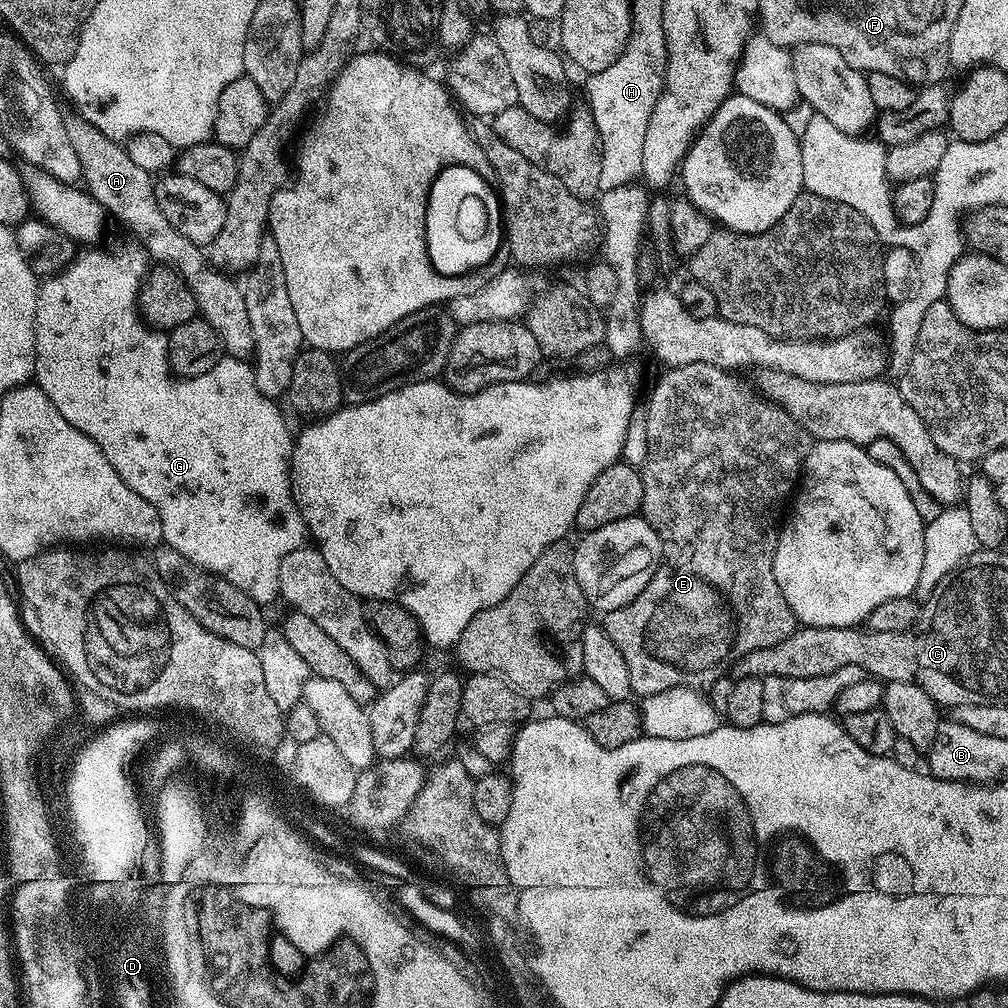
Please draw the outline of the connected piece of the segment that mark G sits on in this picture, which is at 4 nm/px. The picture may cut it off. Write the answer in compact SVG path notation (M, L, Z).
M84 250L84 253L77 258L76 262L69 266L65 272L60 272L57 276L52 276L48 281L39 285L36 294L36 370L34 373L35 383L50 398L50 402L54 402L54 406L58 410L58 414L62 414L62 418L66 418L68 422L78 430L82 430L95 444L102 450L102 454L106 454L106 458L110 462L110 466L114 466L114 470L118 470L118 474L122 478L122 482L126 482L126 486L130 486L130 490L134 490L138 494L142 494L142 498L146 498L146 502L150 502L150 506L154 506L154 510L158 510L160 521L162 522L162 530L164 531L163 543L169 548L178 550L178 554L182 554L192 564L197 564L205 572L211 572L213 577L230 582L234 586L238 586L238 590L242 590L252 599L255 604L261 606L269 606L280 596L280 583L278 582L278 570L282 570L282 562L286 558L286 554L290 554L294 550L305 547L306 529L304 527L304 519L300 513L300 507L296 505L296 500L292 496L292 474L290 471L290 461L292 459L292 445L294 443L293 433L288 433L288 424L284 421L284 416L280 413L280 408L275 399L270 396L264 396L262 390L258 390L256 385L256 374L253 365L247 359L236 359L233 356L225 355L214 366L210 366L210 370L206 370L206 374L198 374L197 376L189 376L187 378L174 378L173 373L168 367L168 337L165 333L157 332L156 329L148 327L144 323L138 311L138 297L141 295L140 283L144 280L144 260L143 255L140 256L115 256L112 252L88 252L92 250Z

